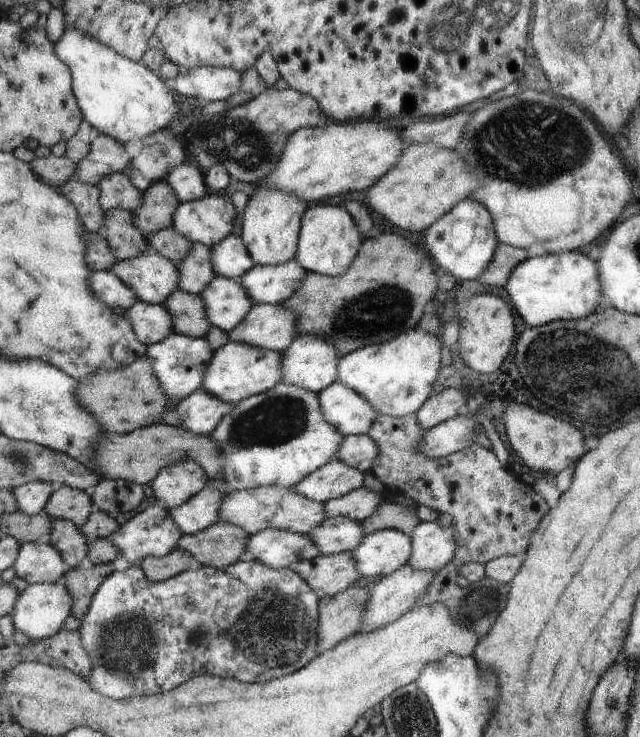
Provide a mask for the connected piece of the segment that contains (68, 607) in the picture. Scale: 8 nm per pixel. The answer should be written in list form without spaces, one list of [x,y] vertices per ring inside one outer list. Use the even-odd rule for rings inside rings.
[[[64,580],[29,585],[15,605],[13,616],[15,626],[32,641],[55,637],[64,628],[68,617],[72,616],[74,604],[76,600],[70,594]]]

